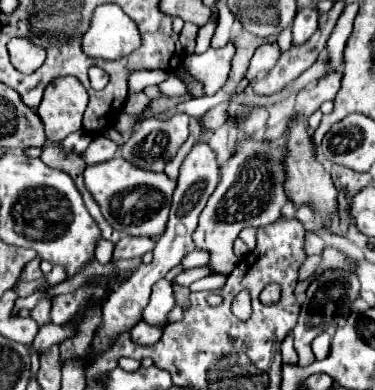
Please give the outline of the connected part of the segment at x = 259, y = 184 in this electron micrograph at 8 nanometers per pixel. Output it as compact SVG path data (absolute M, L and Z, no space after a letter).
M242 137L238 141L238 147L234 155L220 165L222 179L216 187L216 191L210 195L204 211L200 213L200 223L194 231L194 243L196 249L206 249L210 253L210 267L218 273L230 273L236 265L236 257L232 253L232 243L238 237L240 229L244 227L264 227L268 223L274 223L282 217L282 209L286 203L290 203L286 191L284 191L284 167L280 167L280 159L284 159L284 141L262 141L262 139L248 139Z

